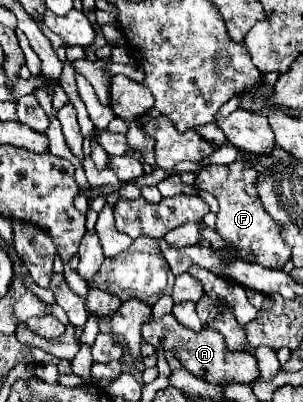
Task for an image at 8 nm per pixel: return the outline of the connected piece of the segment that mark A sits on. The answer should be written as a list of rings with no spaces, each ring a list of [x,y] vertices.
[[[172,314],[163,315],[161,319],[151,319],[151,323],[143,325],[142,337],[153,347],[163,349],[177,349],[177,359],[183,363],[185,369],[189,369],[195,377],[205,379],[209,383],[227,385],[227,383],[251,383],[255,377],[259,377],[259,361],[249,351],[229,351],[223,343],[223,335],[205,327],[201,333],[195,333],[187,327],[183,327]]]

